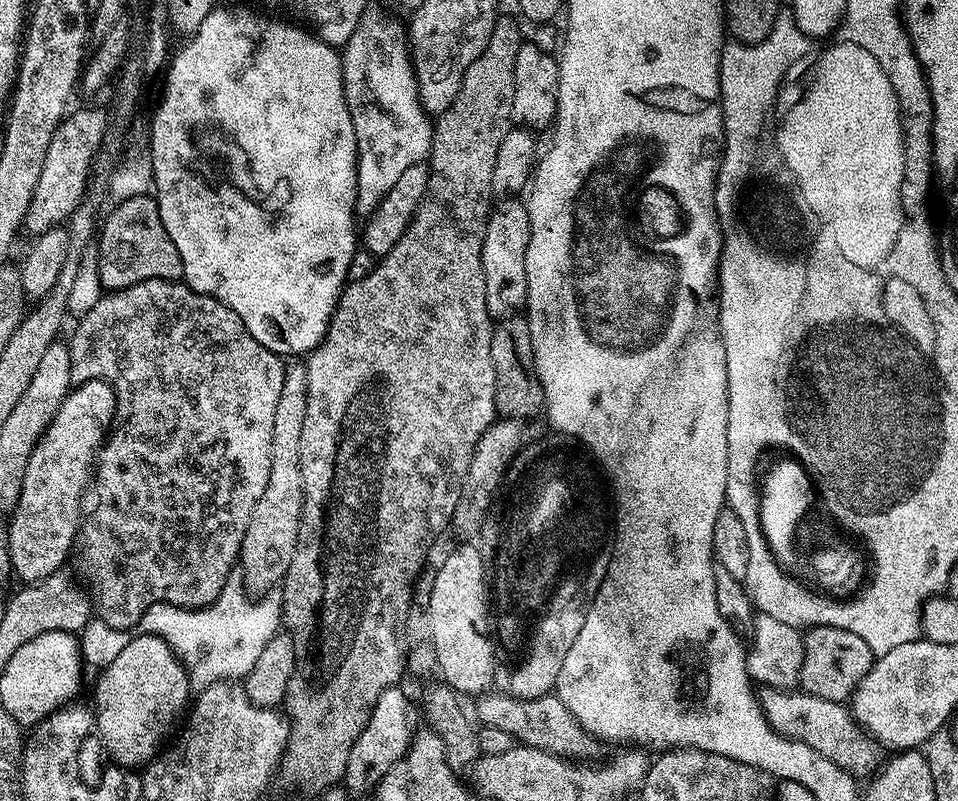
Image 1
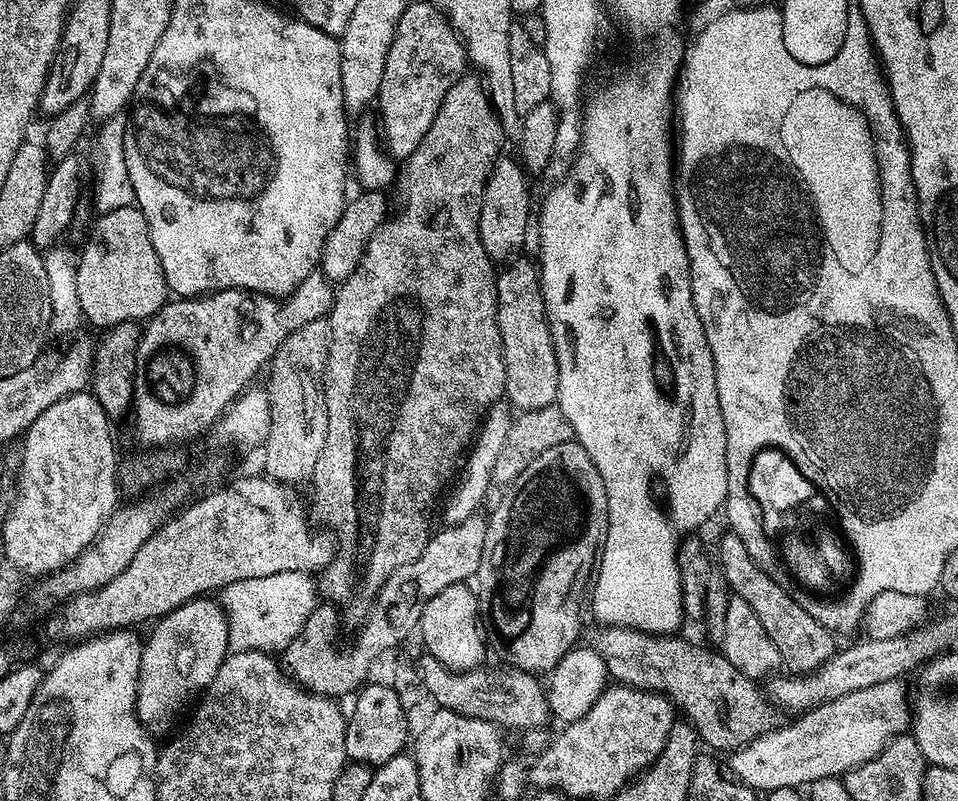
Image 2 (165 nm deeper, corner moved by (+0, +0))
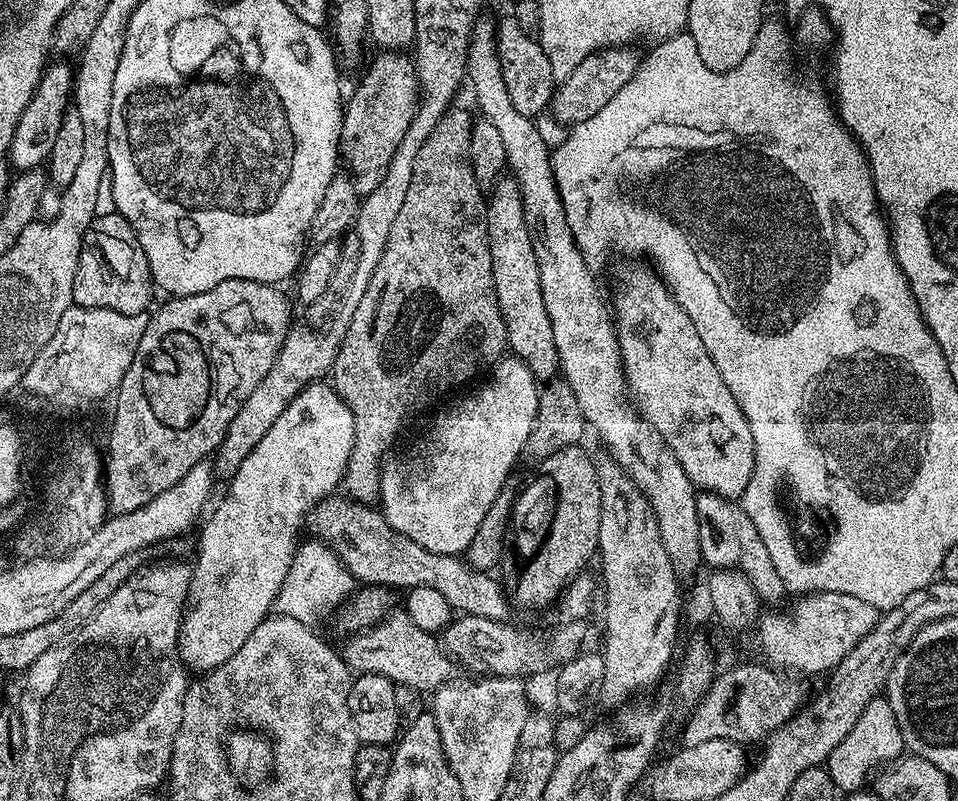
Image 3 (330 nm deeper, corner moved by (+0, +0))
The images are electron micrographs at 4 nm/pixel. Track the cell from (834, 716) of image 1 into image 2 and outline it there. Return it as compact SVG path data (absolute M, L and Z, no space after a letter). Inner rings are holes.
M604 626L599 629L594 647L602 662L608 667L608 675L613 681L629 688L641 688L644 692L659 692L668 697L681 713L684 712L696 735L712 748L721 748L725 754L737 748L744 747L751 740L772 731L777 727L778 709L768 699L765 689L749 676L744 676L742 670L734 670L723 654L711 656L704 648L691 644L688 640L679 640L679 635L653 636L647 632L639 632L637 628L617 628Z

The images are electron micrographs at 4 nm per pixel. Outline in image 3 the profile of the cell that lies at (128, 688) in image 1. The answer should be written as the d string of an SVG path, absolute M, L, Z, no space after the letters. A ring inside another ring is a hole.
M317 382L303 388L296 395L294 402L290 402L290 406L286 406L286 410L282 410L278 422L274 422L274 426L270 426L270 430L266 430L262 442L258 442L258 446L254 446L254 450L250 450L250 454L246 454L246 462L242 462L242 466L238 466L238 470L227 481L228 493L221 498L220 505L216 509L214 509L215 507L211 509L212 517L208 521L206 521L207 519L203 521L205 524L204 529L200 532L200 545L196 548L196 564L191 565L192 577L188 587L188 597L184 603L184 616L180 619L180 661L185 668L196 674L213 672L218 666L222 666L222 662L226 662L226 658L234 658L234 654L238 654L242 642L246 642L246 638L250 638L250 634L254 634L257 626L273 611L276 596L282 590L282 582L286 582L286 574L290 570L292 560L296 557L296 549L301 543L300 527L303 524L305 527L306 514L311 513L321 500L328 499L341 487L344 471L350 462L350 454L354 450L355 437L354 414L350 414L350 406L346 406L346 402L337 394L331 383Z

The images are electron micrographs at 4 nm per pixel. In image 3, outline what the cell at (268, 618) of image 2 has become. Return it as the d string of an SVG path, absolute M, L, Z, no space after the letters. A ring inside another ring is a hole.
M308 538L296 549L296 557L286 574L286 582L282 582L282 590L276 596L274 608L281 616L298 618L298 622L315 625L323 612L335 613L352 595L357 584L357 580L323 540Z

